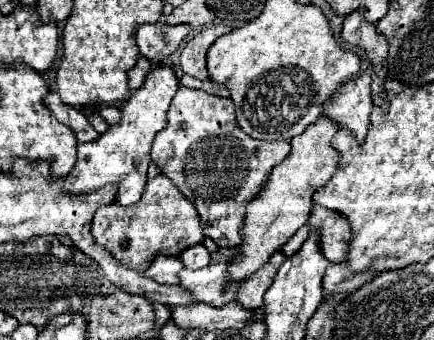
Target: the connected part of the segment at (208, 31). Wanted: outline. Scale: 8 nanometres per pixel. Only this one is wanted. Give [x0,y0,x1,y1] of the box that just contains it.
[180,26,232,80]

